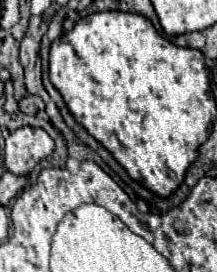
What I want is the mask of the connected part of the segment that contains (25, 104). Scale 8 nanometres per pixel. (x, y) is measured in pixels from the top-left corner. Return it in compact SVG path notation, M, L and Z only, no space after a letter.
M27 94L27 96L23 96L21 100L19 100L19 110L23 112L23 114L37 114L37 110L39 110L39 98L37 96Z

